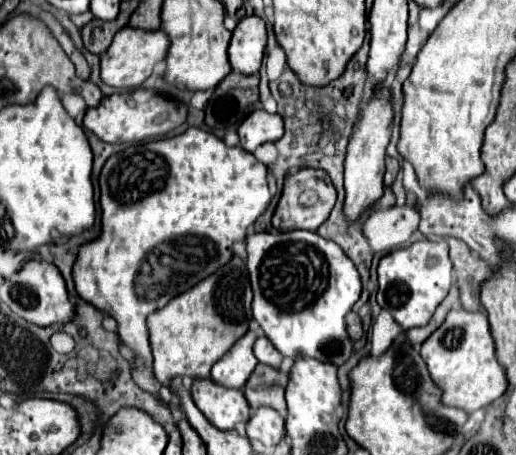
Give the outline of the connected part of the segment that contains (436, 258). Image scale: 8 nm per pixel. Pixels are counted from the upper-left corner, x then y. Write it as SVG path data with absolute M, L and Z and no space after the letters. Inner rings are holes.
M445 240L413 242L407 248L399 248L383 256L377 266L377 274L379 306L389 310L403 330L425 326L453 284L453 264L449 260L449 246Z

